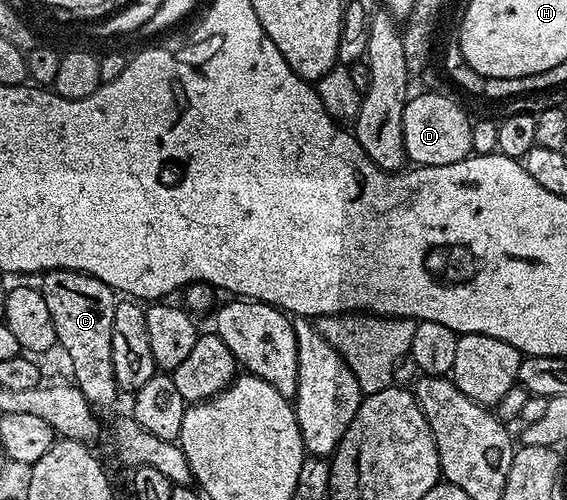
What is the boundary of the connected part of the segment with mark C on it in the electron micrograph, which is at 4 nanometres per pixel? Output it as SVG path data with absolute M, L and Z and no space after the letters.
M61 268L43 273L41 280L44 281L39 281L38 287L46 298L46 310L50 310L50 318L54 322L57 345L61 349L64 347L64 352L68 355L75 387L80 389L93 409L110 407L118 395L112 353L117 293L98 278Z

